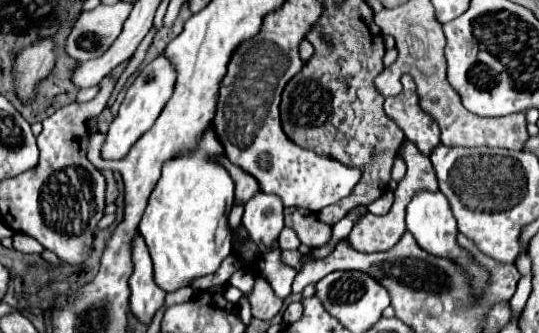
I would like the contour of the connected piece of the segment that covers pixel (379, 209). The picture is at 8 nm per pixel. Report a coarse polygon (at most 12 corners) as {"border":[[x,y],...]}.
{"border":[[387,190],[367,206],[371,214],[381,216],[393,204],[393,192]]}

